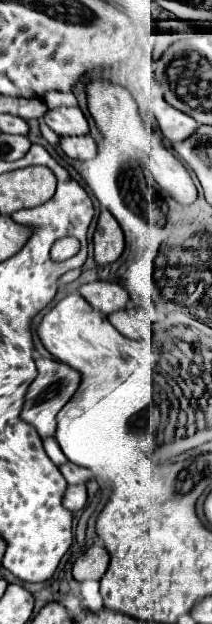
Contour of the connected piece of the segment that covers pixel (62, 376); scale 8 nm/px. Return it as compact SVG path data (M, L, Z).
M37 359L37 369L39 369L39 375L27 389L25 405L23 405L23 411L21 411L21 419L31 423L41 437L51 437L51 435L55 435L55 429L57 429L55 415L61 411L61 407L77 391L79 383L81 383L81 373L75 371L69 365L53 361L53 359Z

